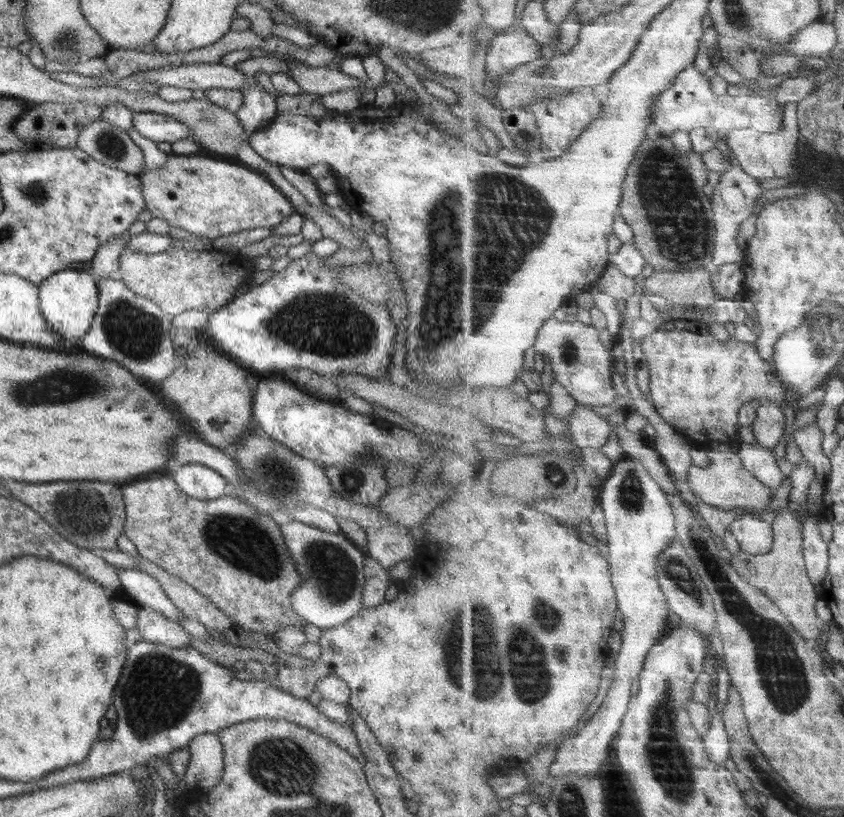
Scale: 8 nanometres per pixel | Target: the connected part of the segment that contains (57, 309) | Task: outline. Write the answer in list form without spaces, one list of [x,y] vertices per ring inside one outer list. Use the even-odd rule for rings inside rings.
[[[68,267],[42,280],[37,290],[39,310],[51,332],[60,336],[60,342],[78,343],[96,313],[98,292],[95,279],[84,270],[75,271]]]

